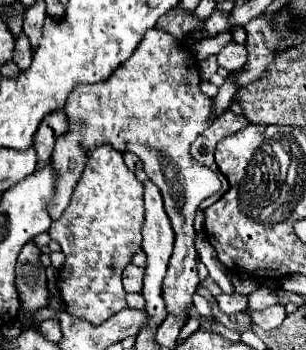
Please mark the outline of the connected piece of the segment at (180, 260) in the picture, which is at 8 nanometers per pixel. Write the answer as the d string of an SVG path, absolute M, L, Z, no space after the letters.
M153 27L145 33L139 49L107 79L107 83L77 85L63 109L67 111L67 123L71 123L71 127L63 139L57 139L53 151L59 183L57 195L49 205L51 219L59 219L69 205L75 183L83 175L87 151L111 145L117 151L135 153L147 177L161 189L165 211L175 231L175 249L163 279L163 299L167 313L183 321L189 321L189 307L193 305L193 293L199 285L195 267L197 251L193 245L195 211L203 199L217 193L221 187L219 177L207 167L197 165L189 153L195 137L219 117L215 101L199 91L199 83L201 77L193 53L175 35Z

